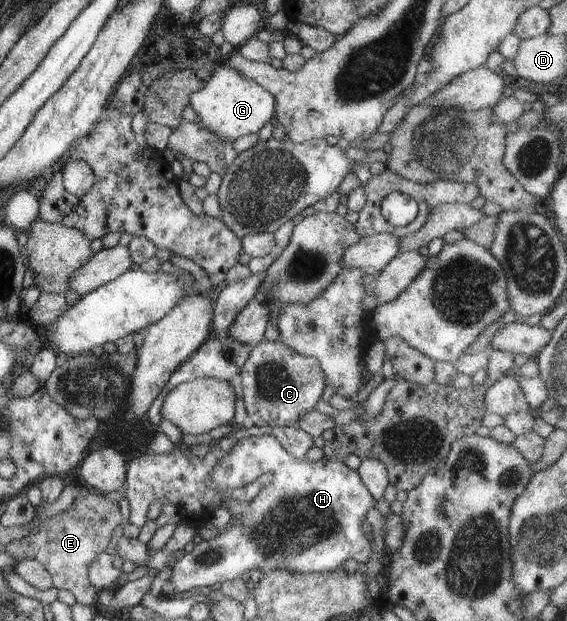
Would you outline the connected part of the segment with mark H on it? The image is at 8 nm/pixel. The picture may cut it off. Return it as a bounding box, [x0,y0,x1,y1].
[172,435,375,593]

